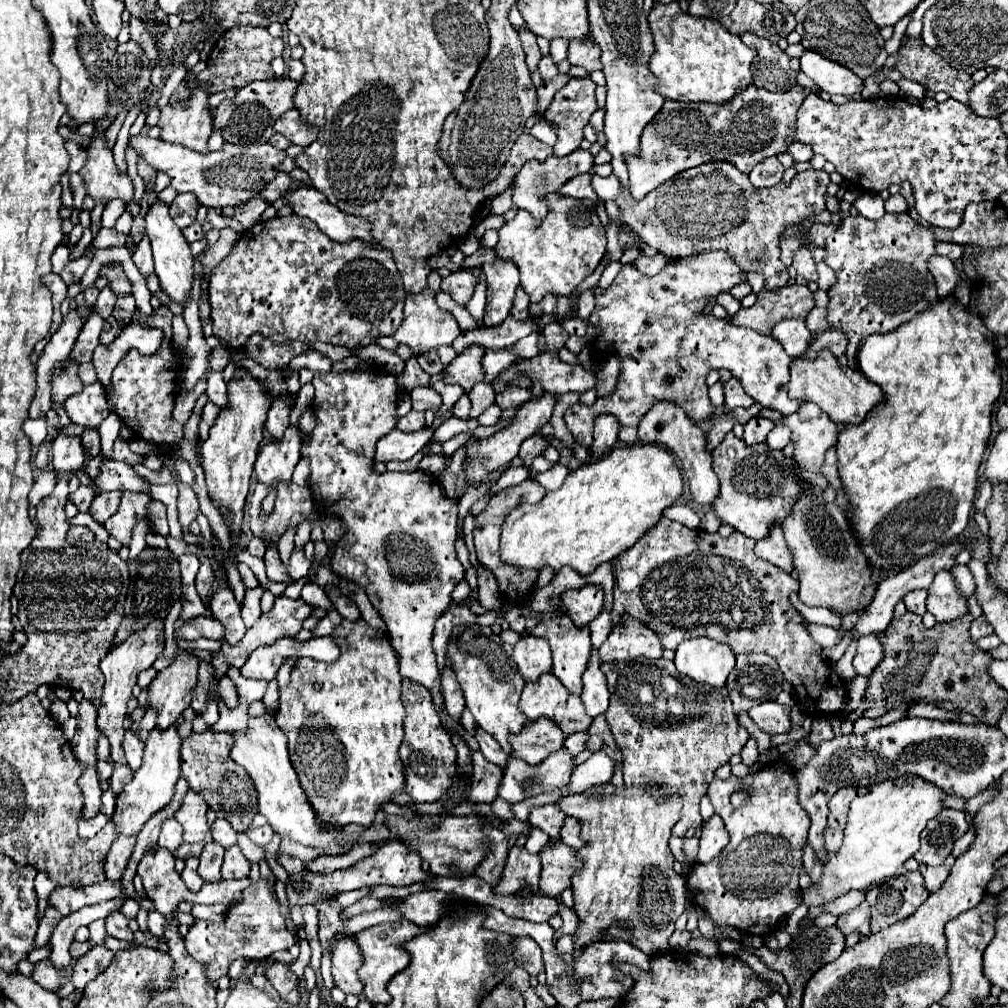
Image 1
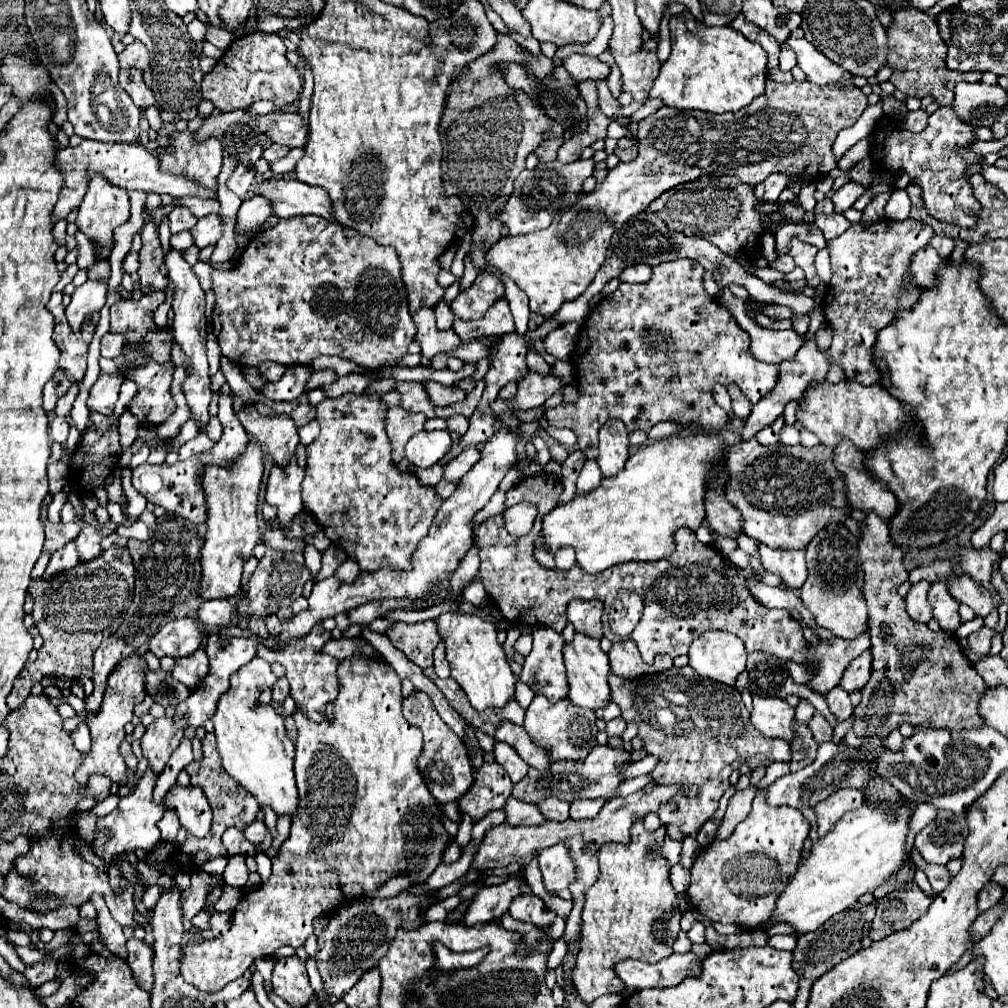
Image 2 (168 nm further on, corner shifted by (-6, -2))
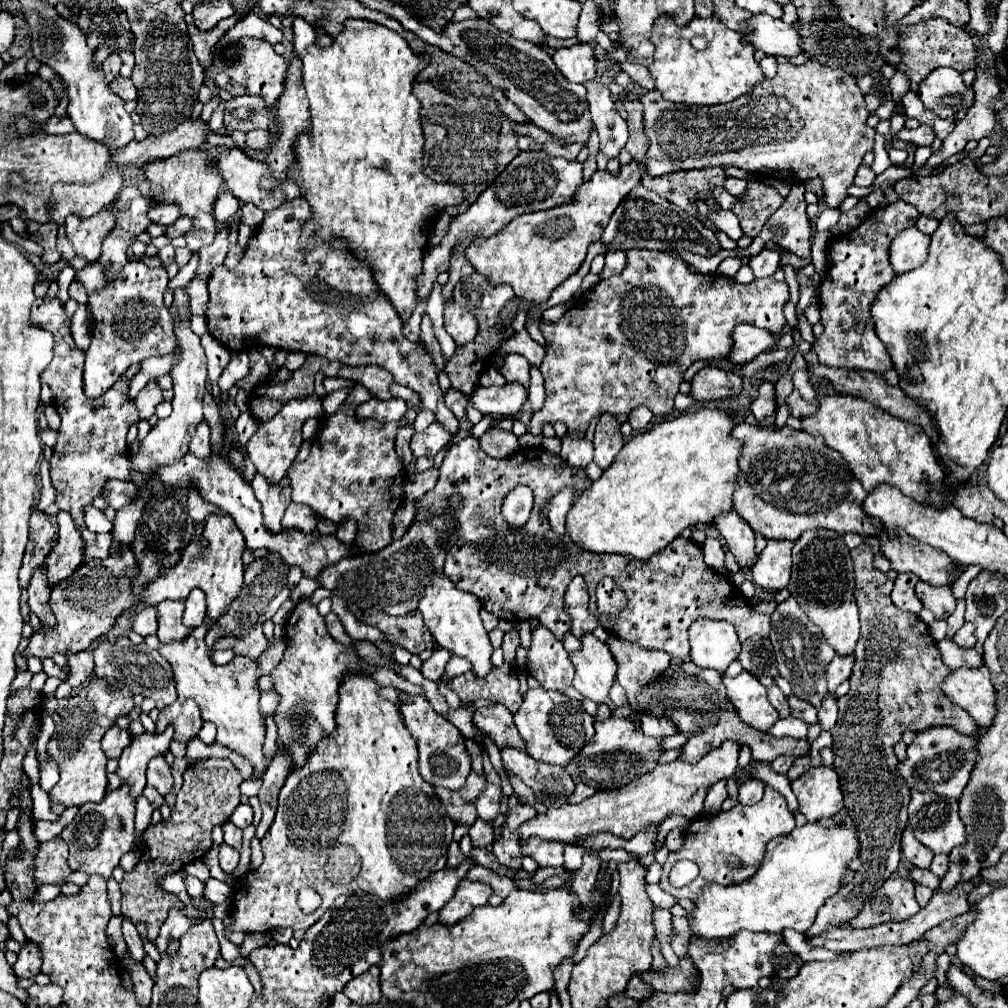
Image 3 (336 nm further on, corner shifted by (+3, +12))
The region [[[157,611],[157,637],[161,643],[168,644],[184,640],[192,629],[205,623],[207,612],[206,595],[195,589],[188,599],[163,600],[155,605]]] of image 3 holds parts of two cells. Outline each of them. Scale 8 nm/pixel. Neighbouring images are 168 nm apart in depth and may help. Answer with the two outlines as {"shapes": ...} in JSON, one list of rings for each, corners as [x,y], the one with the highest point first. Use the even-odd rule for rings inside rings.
{"shapes":[[[[195,589],[185,599],[185,610],[182,618],[182,623],[186,628],[194,629],[205,623],[206,616],[206,595],[200,589]]],[[[185,599],[163,600],[155,605],[157,611],[158,630],[157,637],[161,643],[168,644],[184,640],[192,632],[182,623],[185,610]]]]}

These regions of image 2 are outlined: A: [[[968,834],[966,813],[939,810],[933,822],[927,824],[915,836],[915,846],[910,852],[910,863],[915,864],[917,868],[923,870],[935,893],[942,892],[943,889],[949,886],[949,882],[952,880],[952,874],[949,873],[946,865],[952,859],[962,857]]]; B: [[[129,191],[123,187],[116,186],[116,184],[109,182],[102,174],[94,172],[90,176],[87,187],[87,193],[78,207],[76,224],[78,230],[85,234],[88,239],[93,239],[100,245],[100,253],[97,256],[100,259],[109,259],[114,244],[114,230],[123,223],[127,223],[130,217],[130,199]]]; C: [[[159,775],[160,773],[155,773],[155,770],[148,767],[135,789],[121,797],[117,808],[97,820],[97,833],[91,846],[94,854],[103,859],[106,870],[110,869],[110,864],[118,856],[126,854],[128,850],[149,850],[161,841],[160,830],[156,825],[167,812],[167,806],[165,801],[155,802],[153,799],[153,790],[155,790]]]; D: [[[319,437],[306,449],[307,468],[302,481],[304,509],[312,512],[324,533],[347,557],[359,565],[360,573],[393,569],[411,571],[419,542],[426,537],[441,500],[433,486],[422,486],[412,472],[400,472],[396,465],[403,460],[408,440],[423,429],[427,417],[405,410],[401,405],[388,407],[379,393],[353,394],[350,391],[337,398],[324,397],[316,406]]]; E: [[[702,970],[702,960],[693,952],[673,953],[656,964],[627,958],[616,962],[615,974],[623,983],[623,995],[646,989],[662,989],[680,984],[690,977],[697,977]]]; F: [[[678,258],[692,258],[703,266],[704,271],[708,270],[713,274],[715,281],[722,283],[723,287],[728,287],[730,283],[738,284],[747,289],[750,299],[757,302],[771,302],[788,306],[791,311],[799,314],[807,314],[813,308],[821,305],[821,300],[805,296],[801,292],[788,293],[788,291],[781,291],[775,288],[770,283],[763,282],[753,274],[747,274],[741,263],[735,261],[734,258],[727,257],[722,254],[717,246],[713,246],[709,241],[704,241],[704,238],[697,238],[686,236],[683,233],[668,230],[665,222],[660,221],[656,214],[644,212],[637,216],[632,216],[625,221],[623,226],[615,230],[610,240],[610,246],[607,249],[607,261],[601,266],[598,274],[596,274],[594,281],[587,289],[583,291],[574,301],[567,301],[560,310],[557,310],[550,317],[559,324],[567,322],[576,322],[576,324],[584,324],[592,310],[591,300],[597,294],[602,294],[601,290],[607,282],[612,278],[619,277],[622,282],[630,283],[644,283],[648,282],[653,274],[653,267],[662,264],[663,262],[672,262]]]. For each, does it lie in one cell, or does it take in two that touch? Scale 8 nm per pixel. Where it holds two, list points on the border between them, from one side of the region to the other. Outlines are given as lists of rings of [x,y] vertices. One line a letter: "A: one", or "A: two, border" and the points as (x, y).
A: two, border (914, 849), (926, 861), (945, 865)
B: one
C: one
D: two, border (388, 407), (385, 431), (390, 445), (391, 460), (395, 465)
E: one
F: two, border (652, 267), (642, 262), (634, 263), (628, 265), (617, 276)

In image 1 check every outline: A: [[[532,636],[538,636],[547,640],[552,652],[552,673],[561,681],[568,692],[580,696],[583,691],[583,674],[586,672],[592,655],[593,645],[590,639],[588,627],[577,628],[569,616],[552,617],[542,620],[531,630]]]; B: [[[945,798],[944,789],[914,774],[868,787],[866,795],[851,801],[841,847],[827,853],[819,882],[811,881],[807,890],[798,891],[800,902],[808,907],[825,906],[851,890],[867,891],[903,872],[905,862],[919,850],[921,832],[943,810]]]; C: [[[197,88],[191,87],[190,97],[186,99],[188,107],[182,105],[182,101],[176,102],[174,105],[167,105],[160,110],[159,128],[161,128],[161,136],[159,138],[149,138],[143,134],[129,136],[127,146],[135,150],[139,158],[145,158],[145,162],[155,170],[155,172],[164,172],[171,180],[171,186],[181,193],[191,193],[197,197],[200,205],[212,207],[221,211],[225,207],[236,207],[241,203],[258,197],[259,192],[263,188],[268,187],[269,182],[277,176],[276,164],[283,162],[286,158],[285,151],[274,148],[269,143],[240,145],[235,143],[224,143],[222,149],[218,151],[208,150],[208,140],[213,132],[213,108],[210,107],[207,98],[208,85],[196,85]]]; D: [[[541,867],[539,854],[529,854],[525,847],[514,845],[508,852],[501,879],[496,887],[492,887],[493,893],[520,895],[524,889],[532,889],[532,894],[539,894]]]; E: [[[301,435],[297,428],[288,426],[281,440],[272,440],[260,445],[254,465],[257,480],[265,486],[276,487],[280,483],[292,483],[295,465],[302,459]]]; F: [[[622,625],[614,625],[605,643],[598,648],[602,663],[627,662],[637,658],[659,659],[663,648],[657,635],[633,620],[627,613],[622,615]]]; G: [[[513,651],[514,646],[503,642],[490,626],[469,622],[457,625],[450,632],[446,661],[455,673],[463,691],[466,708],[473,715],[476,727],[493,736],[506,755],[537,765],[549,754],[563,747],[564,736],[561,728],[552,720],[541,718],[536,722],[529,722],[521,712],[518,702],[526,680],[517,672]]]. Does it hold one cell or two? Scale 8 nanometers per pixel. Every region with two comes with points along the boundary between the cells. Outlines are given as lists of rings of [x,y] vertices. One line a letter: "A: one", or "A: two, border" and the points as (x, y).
A: one
B: one
C: two, border (158, 138), (178, 143), (201, 153), (209, 152)
D: one
E: one
F: one
G: two, border (527, 720), (517, 733), (513, 733), (507, 739), (513, 755)

